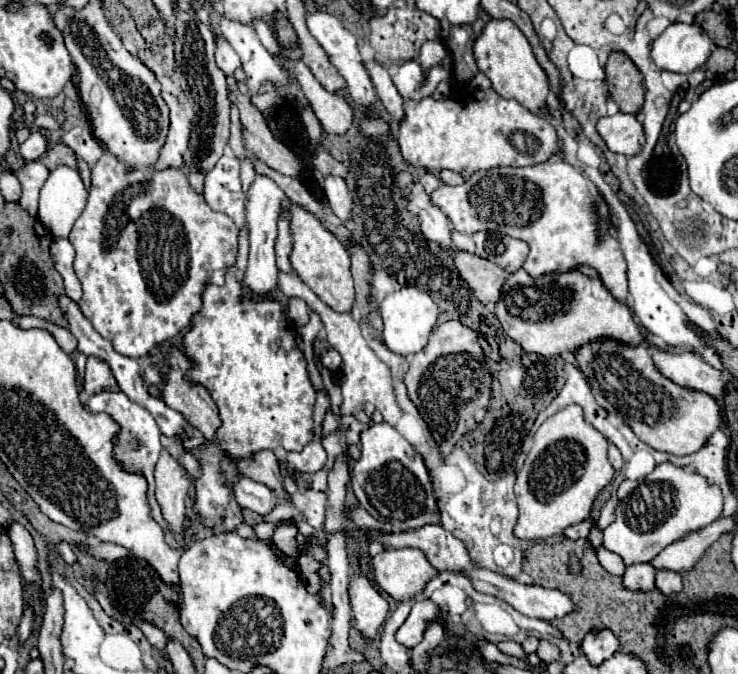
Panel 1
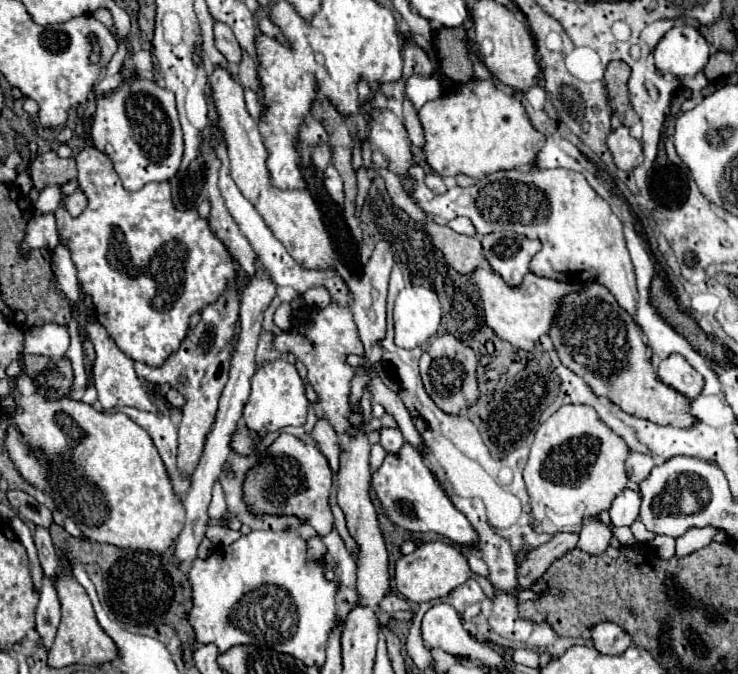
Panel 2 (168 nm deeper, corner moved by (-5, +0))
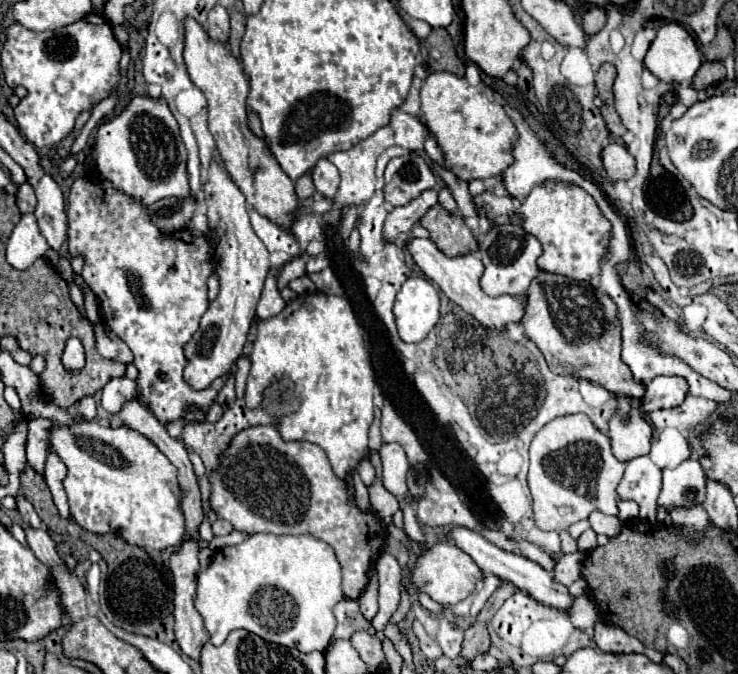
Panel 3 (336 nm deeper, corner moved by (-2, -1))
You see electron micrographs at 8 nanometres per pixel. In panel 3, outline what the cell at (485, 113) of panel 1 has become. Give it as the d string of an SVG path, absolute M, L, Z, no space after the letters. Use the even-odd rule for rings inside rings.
M432 72L422 84L420 96L426 118L424 124L444 154L444 166L458 178L466 182L474 178L496 178L514 164L514 144L518 140L518 132L512 118L494 100L488 86L472 86L466 78L458 78L450 72Z

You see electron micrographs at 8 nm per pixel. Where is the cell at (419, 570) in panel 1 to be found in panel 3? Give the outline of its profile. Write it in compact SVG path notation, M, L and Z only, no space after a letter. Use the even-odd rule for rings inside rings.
M438 542L432 548L422 550L422 554L418 556L412 568L410 582L418 592L428 594L438 604L458 604L460 600L470 596L470 592L474 590L474 578L478 576L480 568L472 562L472 558L466 552L462 552L452 542Z

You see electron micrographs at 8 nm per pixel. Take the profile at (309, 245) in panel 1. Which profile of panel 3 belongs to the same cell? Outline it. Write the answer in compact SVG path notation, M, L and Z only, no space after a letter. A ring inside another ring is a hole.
M192 18L184 20L186 26L186 46L184 46L184 62L188 66L190 80L204 92L208 98L208 128L218 144L218 152L224 160L226 172L236 182L236 186L244 192L246 202L272 224L290 232L296 222L302 202L294 190L294 182L284 174L284 170L276 164L276 158L268 152L266 138L258 138L248 128L246 118L246 94L248 94L248 78L242 72L242 64L232 56L228 44L220 44L208 38L206 30Z

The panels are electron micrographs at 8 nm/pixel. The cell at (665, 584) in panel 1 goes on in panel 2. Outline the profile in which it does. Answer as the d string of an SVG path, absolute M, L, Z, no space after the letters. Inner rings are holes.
M691 527L691 531L687 531L679 539L675 539L677 555L683 557L683 555L689 555L701 547L707 547L719 531L721 531L719 527Z

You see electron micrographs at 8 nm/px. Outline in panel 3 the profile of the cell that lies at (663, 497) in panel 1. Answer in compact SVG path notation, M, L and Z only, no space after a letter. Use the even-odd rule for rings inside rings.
M684 460L676 468L662 470L662 492L658 508L672 512L674 508L700 506L706 498L708 476L698 460Z

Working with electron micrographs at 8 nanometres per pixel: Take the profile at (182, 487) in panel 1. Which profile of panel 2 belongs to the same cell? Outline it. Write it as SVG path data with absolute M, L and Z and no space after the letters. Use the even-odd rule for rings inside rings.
M241 273L233 287L229 287L215 303L207 305L201 311L201 321L191 329L191 333L183 339L177 353L173 353L167 363L161 367L149 367L145 363L135 361L135 373L151 383L169 383L173 389L177 389L185 397L185 407L181 409L181 425L179 425L179 455L177 463L185 477L191 477L193 469L197 467L205 435L211 429L211 423L215 421L215 411L219 403L219 395L227 383L227 375L231 369L231 351L233 351L233 335L235 335L235 323L239 321L239 307L241 307L241 291L249 283L249 277Z

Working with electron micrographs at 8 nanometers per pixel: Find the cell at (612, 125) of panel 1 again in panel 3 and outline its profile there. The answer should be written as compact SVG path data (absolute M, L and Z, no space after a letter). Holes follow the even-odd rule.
M612 142L602 150L602 162L614 182L630 180L636 174L636 160L620 142Z

